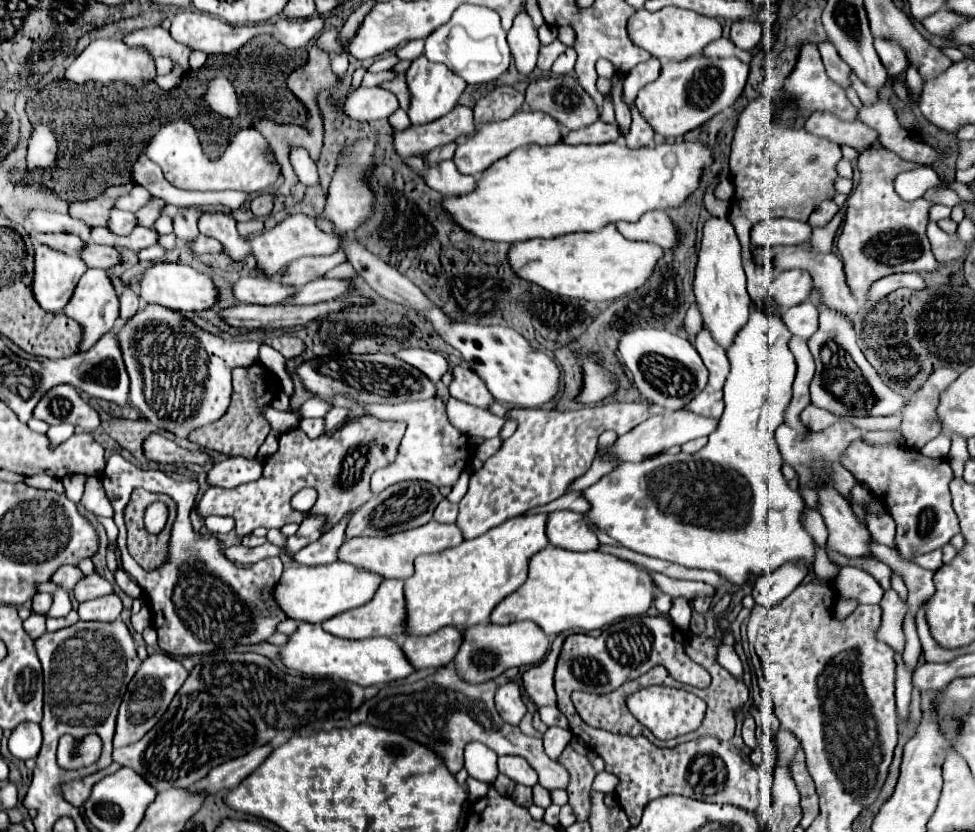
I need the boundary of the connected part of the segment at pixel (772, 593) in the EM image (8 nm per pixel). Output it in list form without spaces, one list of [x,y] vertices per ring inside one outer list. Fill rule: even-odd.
[[[783,565],[781,569],[759,577],[753,587],[753,599],[757,605],[771,609],[783,601],[807,575],[805,565]]]

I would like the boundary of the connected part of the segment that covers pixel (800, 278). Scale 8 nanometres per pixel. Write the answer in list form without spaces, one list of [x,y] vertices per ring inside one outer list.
[[[791,269],[775,275],[769,287],[769,297],[773,297],[783,309],[789,309],[801,301],[807,301],[811,289],[811,275],[803,269]]]

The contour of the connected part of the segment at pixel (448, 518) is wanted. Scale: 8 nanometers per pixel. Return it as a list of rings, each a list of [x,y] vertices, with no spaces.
[[[443,499],[443,501],[437,505],[433,519],[439,521],[439,523],[455,523],[455,521],[457,521],[457,513],[459,513],[459,505],[449,503],[447,499]]]

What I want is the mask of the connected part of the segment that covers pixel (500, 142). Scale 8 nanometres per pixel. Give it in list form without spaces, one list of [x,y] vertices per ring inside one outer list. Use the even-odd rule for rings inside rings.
[[[515,113],[513,117],[505,119],[505,121],[497,121],[497,123],[485,123],[479,127],[479,131],[467,139],[465,143],[461,143],[455,151],[455,165],[457,165],[457,171],[459,173],[465,173],[465,175],[481,175],[491,163],[495,163],[497,159],[505,157],[509,151],[517,149],[517,147],[523,147],[523,145],[531,145],[531,143],[537,143],[537,145],[555,145],[561,141],[561,127],[557,121],[553,121],[549,115],[545,113]]]

